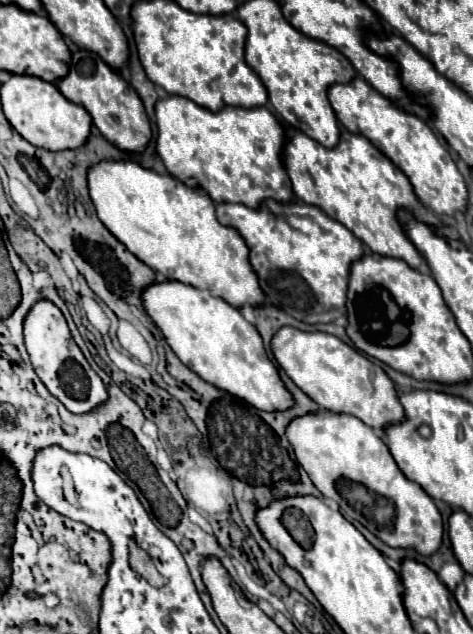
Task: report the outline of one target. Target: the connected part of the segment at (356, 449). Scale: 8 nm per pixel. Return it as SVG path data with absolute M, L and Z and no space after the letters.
M317 412L303 418L295 418L287 428L287 438L293 446L295 458L299 466L309 474L311 482L323 494L323 498L333 500L341 514L361 522L371 534L375 534L383 544L391 548L415 550L421 556L433 554L443 542L443 518L433 498L423 492L423 488L399 470L393 460L385 440L359 418L349 414L333 414L333 412Z

